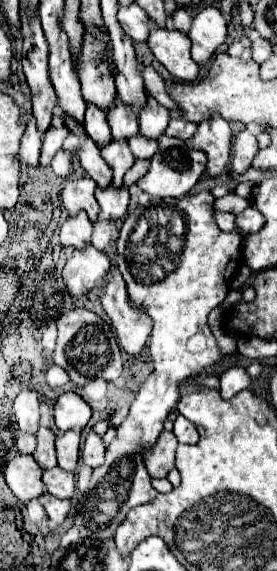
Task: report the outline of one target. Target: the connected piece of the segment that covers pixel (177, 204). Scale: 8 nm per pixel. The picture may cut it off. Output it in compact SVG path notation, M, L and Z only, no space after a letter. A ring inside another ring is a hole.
M210 192L188 194L184 198L154 198L154 200L150 200L150 204L146 208L136 208L132 214L128 214L124 220L124 226L120 230L118 250L116 250L116 256L118 256L116 266L126 280L128 294L130 294L134 306L144 308L148 312L148 316L154 320L154 328L150 334L150 356L154 362L154 372L148 376L148 380L138 390L138 396L130 406L128 418L118 426L118 434L106 450L106 462L94 470L90 488L84 494L84 498L80 498L80 504L76 510L76 524L84 538L92 538L92 536L96 536L96 540L112 538L116 534L116 528L124 522L128 510L132 510L140 504L152 502L156 498L158 492L150 484L152 476L148 474L148 468L144 468L144 452L148 452L148 448L152 448L152 444L156 444L156 440L164 428L164 420L168 418L168 412L174 410L180 400L178 382L210 368L212 364L216 364L222 358L220 350L216 346L216 340L208 328L208 314L204 314L204 304L222 304L226 300L228 280L232 280L232 276L240 268L242 236L238 232L222 232L216 226L212 214L214 214L214 196ZM174 210L178 210L184 216L186 232L184 232L182 252L178 254L176 264L172 266L174 260L156 262L156 250L162 256L168 256L168 252L172 252L174 236L172 236L170 228L172 228Z

